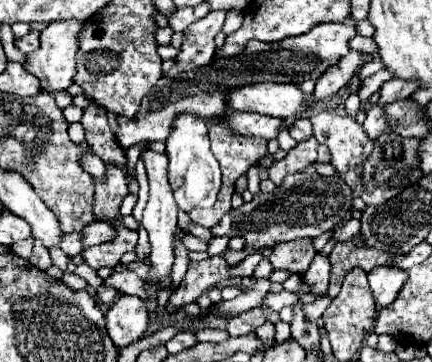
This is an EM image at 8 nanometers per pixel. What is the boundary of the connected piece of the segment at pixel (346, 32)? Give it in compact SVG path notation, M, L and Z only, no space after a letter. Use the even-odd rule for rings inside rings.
M349 16L349 20L319 24L301 36L285 38L275 44L251 42L245 48L243 56L213 60L209 66L183 72L173 80L163 76L159 84L155 84L155 88L151 88L151 92L141 100L139 112L133 118L117 116L117 128L113 130L115 142L119 142L121 148L127 150L137 142L165 140L167 132L171 132L171 122L179 112L191 112L203 120L223 118L225 116L223 110L227 108L225 92L235 86L255 82L301 84L303 80L317 80L329 66L337 64L349 52L349 40L355 36L357 36L355 20Z

